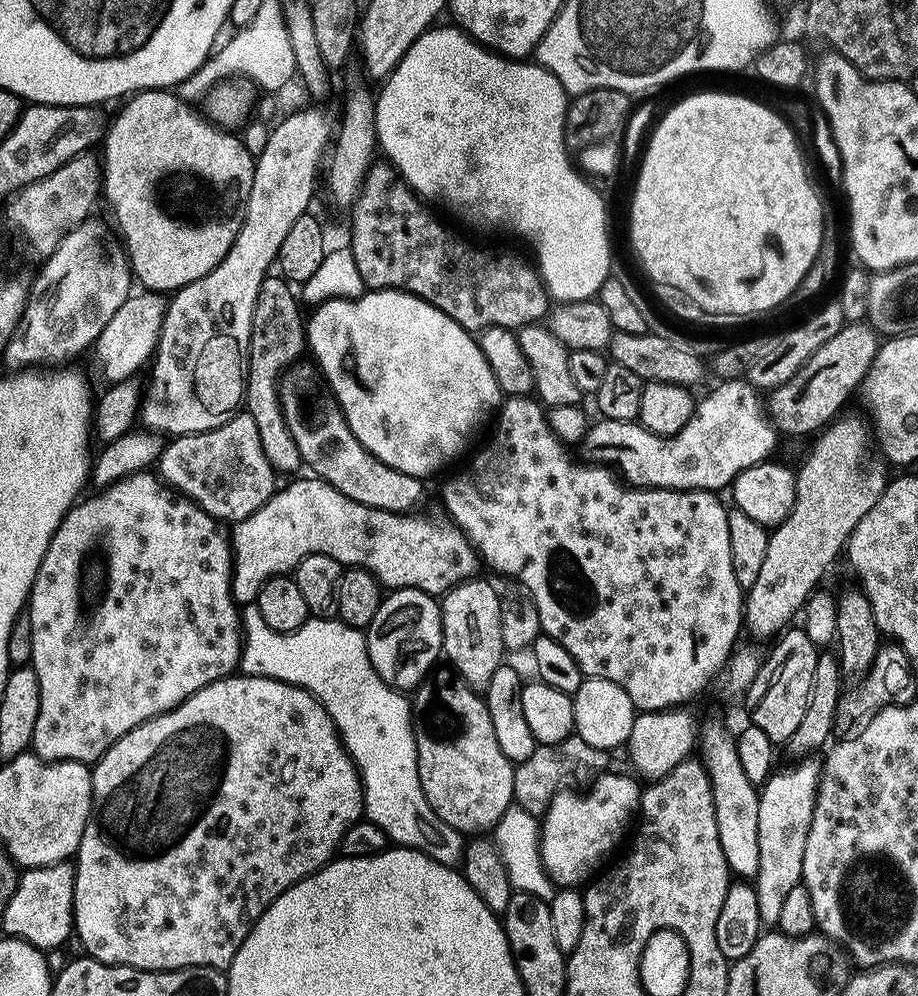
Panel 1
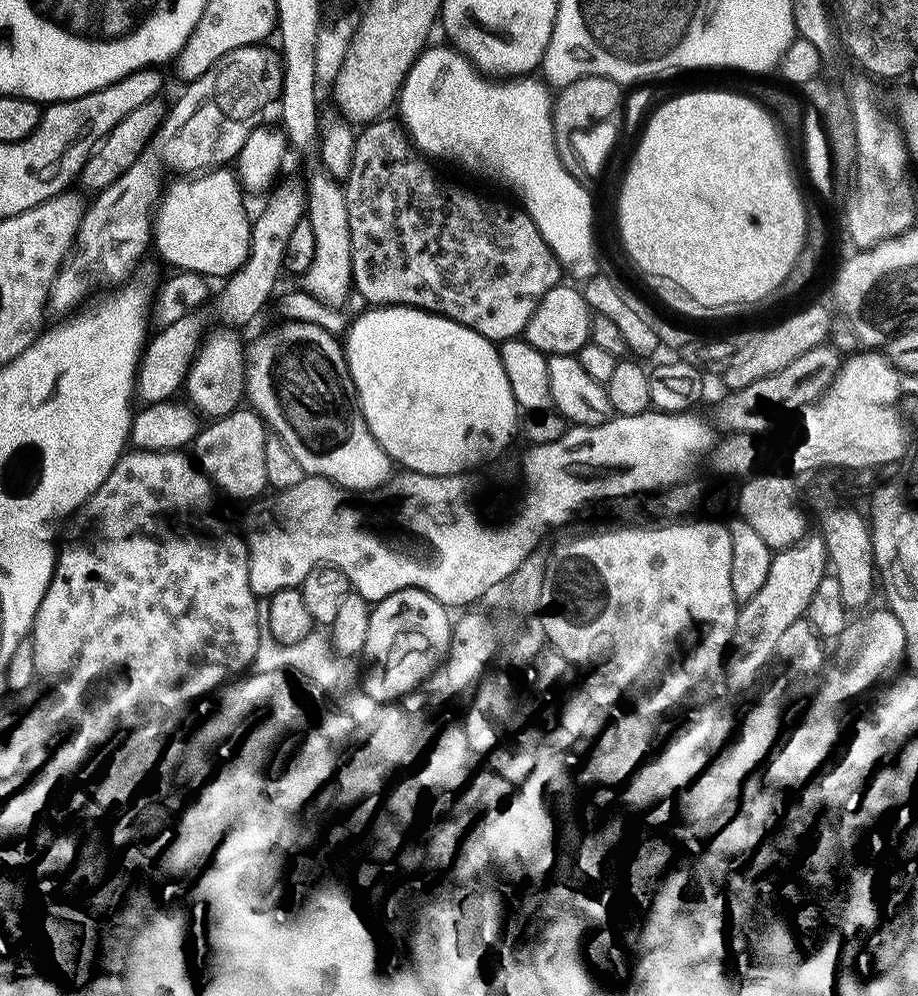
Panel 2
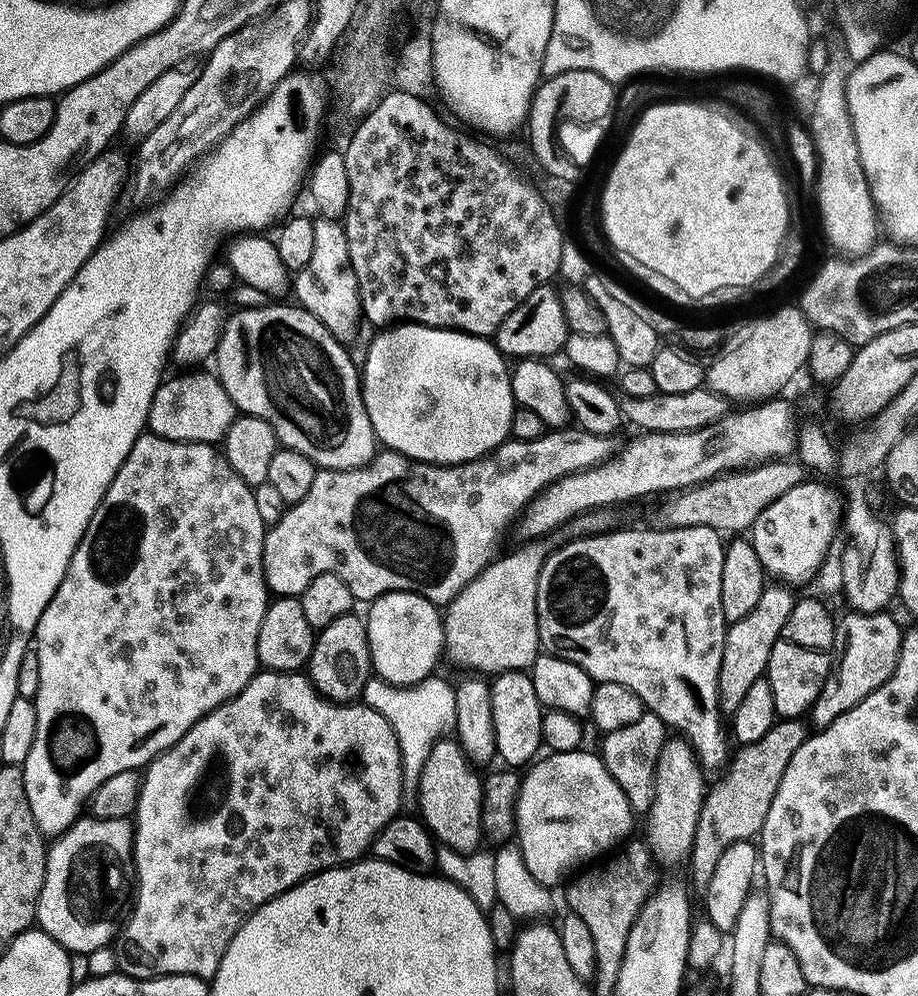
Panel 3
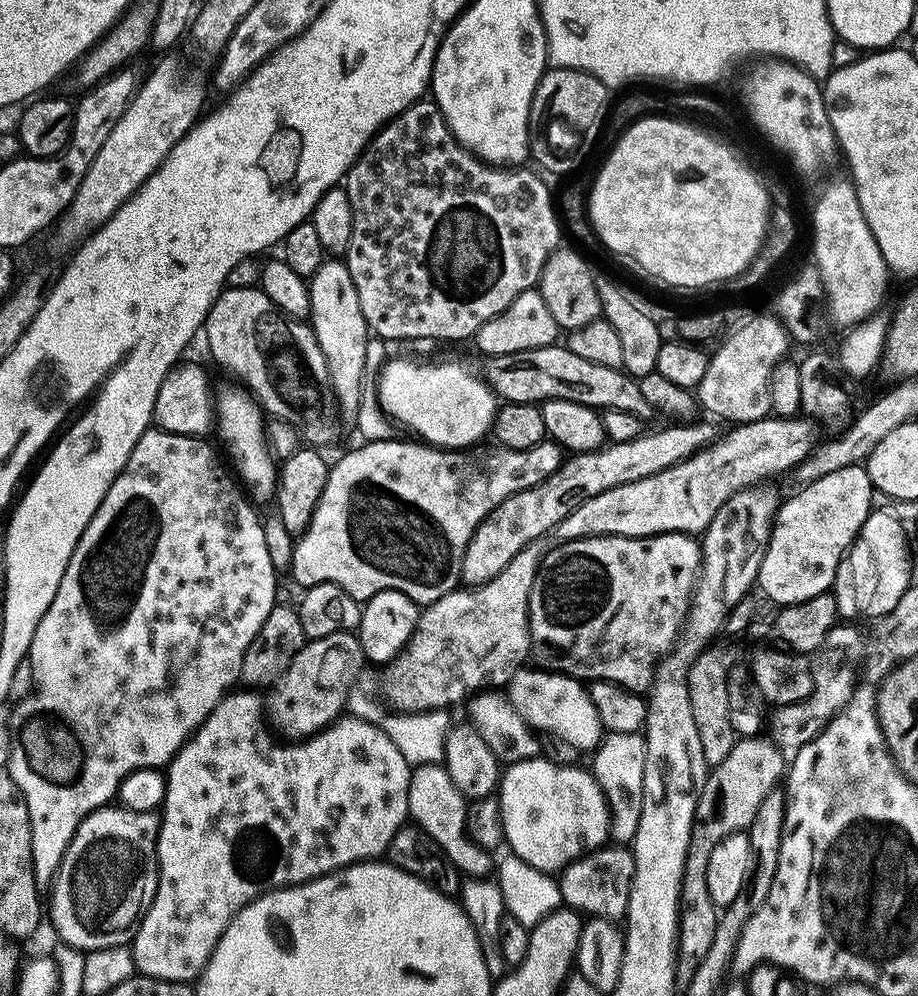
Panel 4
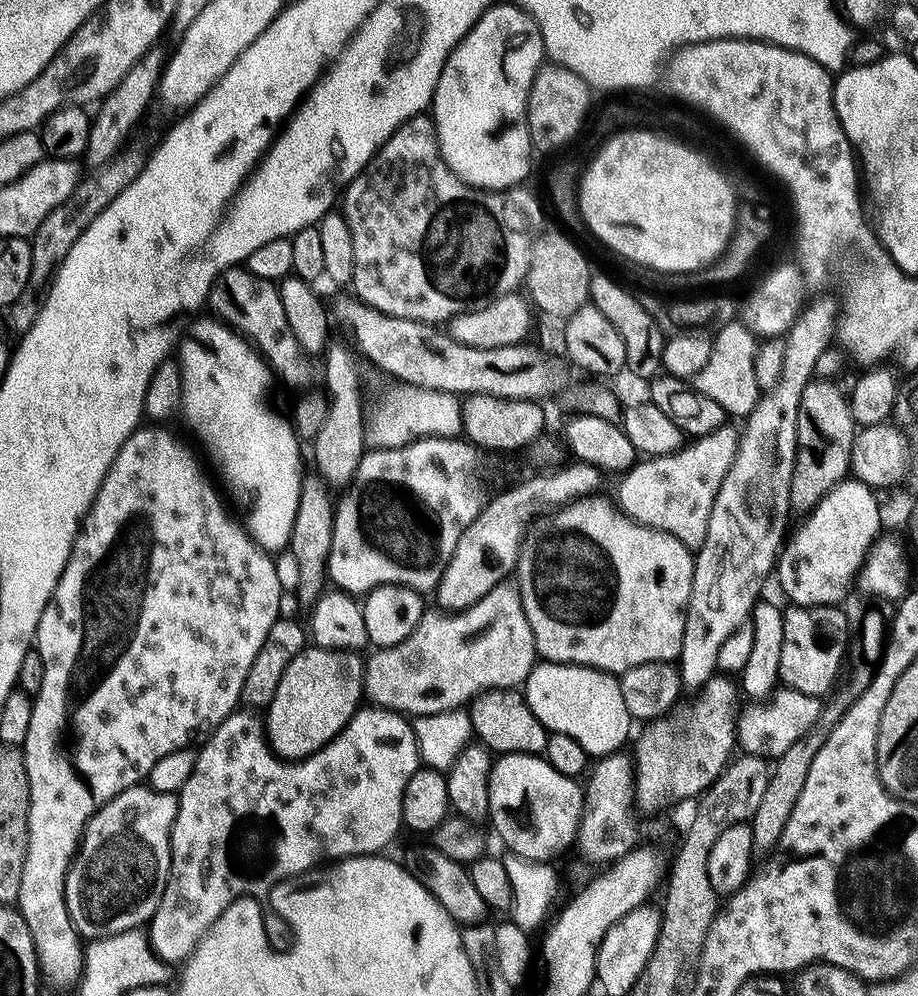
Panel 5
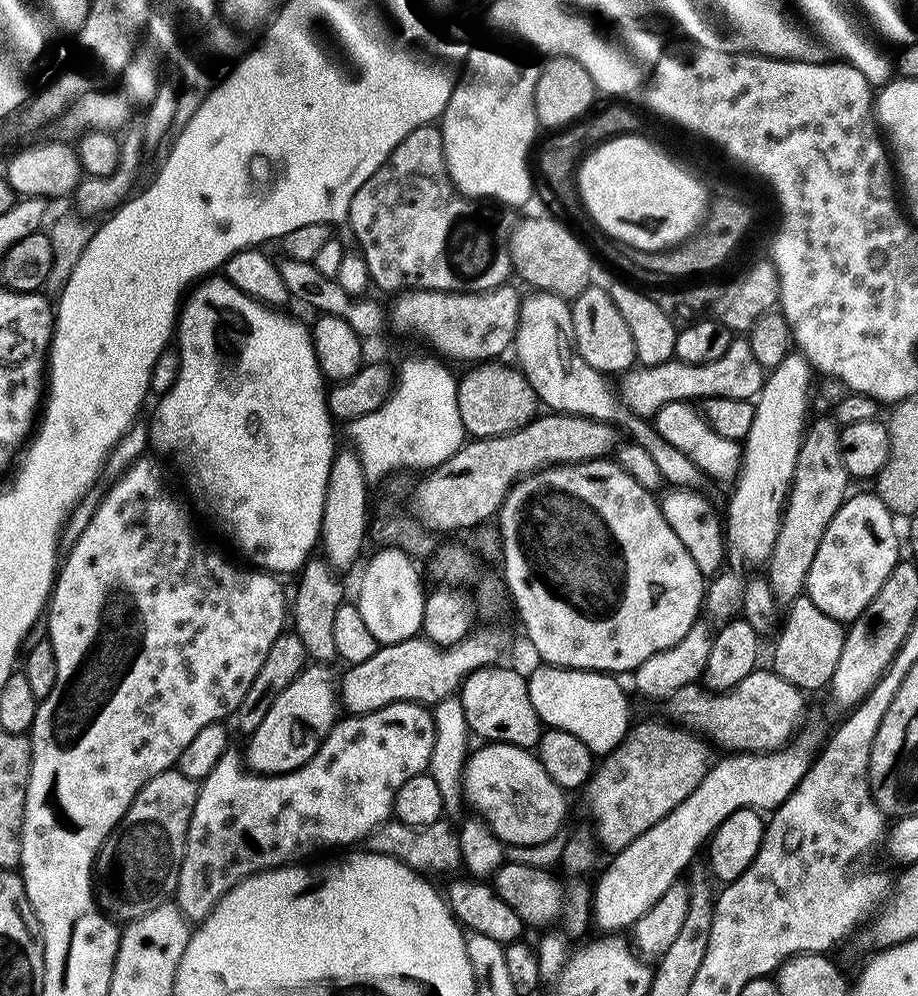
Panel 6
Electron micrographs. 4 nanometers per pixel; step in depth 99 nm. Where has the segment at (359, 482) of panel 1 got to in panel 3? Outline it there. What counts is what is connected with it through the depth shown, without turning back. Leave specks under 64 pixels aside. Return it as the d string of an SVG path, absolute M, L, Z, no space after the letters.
M271 302L260 309L239 309L233 311L227 317L224 323L224 330L220 335L220 341L214 353L214 361L216 367L214 372L222 386L225 387L226 394L233 400L234 406L246 416L257 416L266 422L270 422L270 426L274 430L277 441L283 447L294 450L298 454L302 454L306 458L310 458L310 462L315 464L317 469L333 468L334 470L346 470L347 468L362 468L364 465L372 461L373 456L378 451L378 441L376 432L372 428L370 422L370 414L368 413L368 405L364 399L362 391L362 376L358 371L358 364L352 361L352 356L347 352L347 347L340 346L336 356L332 356L332 344L334 345L334 337L330 334L330 330L326 330L326 326L322 326L322 322L318 322L318 318L314 318L314 314L310 314L304 308L292 304L280 304L284 302Z

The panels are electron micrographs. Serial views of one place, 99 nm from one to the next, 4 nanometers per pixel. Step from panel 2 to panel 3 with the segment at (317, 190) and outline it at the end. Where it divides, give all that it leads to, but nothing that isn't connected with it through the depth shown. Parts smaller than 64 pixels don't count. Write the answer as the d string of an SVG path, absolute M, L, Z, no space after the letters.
M320 218L314 226L314 254L310 262L302 271L295 273L294 292L299 307L304 308L337 341L348 342L356 332L356 323L361 323L362 313L360 310L360 287L354 274L354 266L350 262L350 246L346 242L344 225L339 219Z

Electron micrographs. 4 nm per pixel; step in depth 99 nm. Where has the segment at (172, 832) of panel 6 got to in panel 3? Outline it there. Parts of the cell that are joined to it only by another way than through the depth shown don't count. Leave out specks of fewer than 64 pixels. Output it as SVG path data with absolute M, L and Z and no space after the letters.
M80 818L72 827L65 828L46 852L44 885L36 903L35 923L38 928L60 943L69 954L87 954L109 947L112 940L112 904L108 901L108 872L104 869L104 843L108 840L105 821L99 818Z

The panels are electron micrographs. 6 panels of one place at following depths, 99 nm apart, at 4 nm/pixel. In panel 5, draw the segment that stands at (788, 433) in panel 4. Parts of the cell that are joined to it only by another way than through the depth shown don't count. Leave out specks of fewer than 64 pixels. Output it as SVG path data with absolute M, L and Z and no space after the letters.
M725 424L714 434L699 437L670 455L643 459L619 479L615 503L632 520L662 529L695 552L705 541L714 498L733 464L738 444L737 427Z

